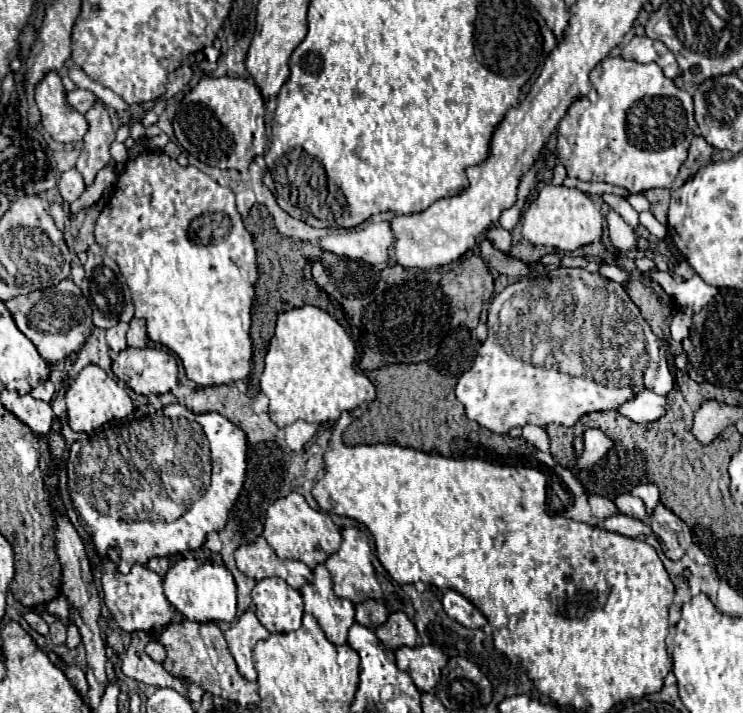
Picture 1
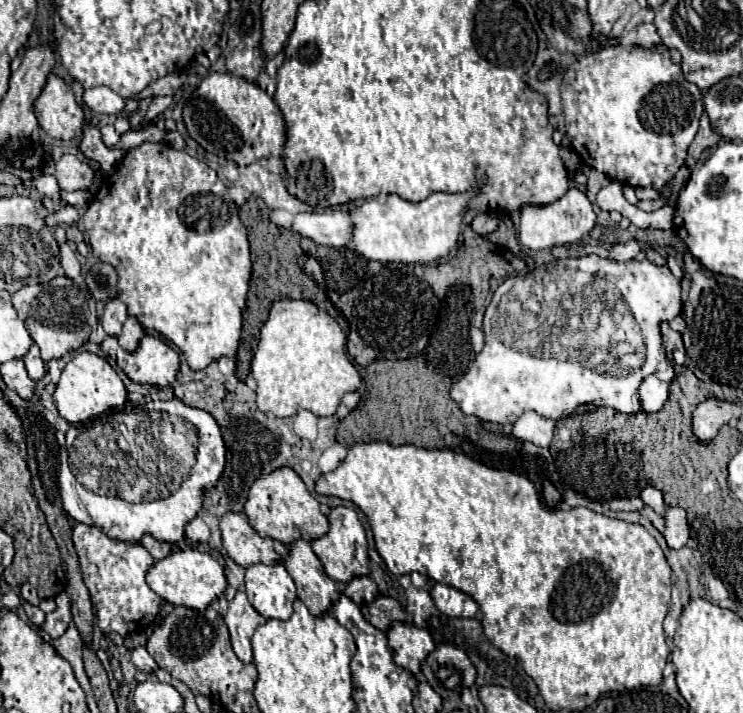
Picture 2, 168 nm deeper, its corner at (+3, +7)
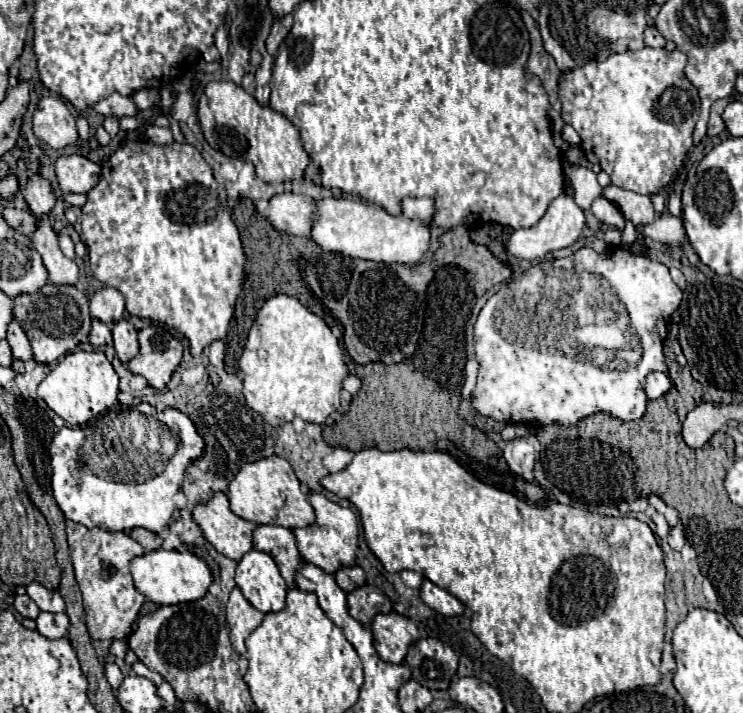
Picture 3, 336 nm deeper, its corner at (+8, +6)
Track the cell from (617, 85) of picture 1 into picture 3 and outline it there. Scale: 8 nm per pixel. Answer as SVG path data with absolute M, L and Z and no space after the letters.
M644 47L640 51L626 51L626 53L616 53L610 55L606 61L592 61L580 69L574 69L570 73L564 73L560 77L560 99L562 99L562 119L564 123L570 123L578 135L582 137L582 151L588 157L596 157L598 163L602 165L602 171L606 171L610 175L610 181L618 187L630 189L634 193L640 195L654 195L658 191L662 191L666 185L670 185L670 181L676 177L676 173L680 171L688 151L692 149L692 133L700 115L700 97L698 97L698 89L686 79L684 75L684 65L686 65L686 55L678 49L674 51L666 51L666 49L654 49L654 47Z

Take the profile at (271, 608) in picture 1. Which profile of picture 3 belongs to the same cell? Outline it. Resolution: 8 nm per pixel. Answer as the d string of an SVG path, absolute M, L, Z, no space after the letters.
M250 549L236 567L236 585L242 595L262 613L282 611L286 607L288 585L282 579L274 559L264 553Z

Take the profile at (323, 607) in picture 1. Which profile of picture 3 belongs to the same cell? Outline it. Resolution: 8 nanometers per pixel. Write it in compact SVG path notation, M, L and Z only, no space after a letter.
M258 525L252 533L252 545L254 549L272 555L288 587L294 589L294 571L296 565L302 563L302 557L296 549L292 531L280 525Z

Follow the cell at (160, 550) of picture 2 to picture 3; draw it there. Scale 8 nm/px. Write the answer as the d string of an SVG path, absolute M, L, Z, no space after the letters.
M142 527L132 529L132 531L130 531L130 537L136 539L136 541L144 547L144 551L156 551L156 549L160 549L160 545L162 545L162 537L160 537L158 533L152 533L152 531L142 529Z

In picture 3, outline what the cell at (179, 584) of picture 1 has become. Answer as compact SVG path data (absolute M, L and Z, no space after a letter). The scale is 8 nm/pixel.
M156 549L148 551L140 557L134 557L130 561L130 571L134 577L136 589L152 603L156 605L176 605L176 603L186 603L192 599L204 597L212 583L212 573L208 565L198 559L192 553L180 553L180 551L166 551L166 549Z

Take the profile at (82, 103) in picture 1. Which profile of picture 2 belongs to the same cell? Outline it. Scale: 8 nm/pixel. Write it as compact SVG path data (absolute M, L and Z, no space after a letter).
M97 86L97 88L85 90L83 102L87 108L95 110L97 114L119 114L125 108L125 98L117 96L107 86Z

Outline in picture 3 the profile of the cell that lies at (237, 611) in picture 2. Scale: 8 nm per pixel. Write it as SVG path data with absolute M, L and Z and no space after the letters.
M234 587L226 603L226 621L230 625L230 641L236 653L246 655L244 641L262 623L262 619L264 619L264 613L252 607L252 603L244 599L242 591Z

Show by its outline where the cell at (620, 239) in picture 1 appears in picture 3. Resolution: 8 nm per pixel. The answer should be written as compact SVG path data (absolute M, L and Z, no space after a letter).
M596 197L596 199L592 201L590 211L592 211L594 217L596 217L598 221L602 221L604 225L616 227L616 229L624 229L624 215L622 215L620 209L618 209L612 201L608 201L606 197Z

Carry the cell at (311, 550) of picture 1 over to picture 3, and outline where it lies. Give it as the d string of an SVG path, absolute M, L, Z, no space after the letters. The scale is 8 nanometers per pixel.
M278 455L264 457L254 463L244 463L228 483L228 499L230 499L230 509L238 517L258 525L276 523L280 527L294 529L294 527L308 527L316 519L312 505L308 503L306 495L300 491L300 483L294 475L292 465Z

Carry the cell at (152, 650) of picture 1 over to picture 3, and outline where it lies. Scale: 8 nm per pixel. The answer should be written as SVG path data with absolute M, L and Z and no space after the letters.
M136 661L134 665L132 665L132 669L134 669L134 673L136 675L140 675L140 677L146 677L146 679L150 679L154 685L160 685L164 679L156 673L156 671L152 671L152 669L148 669L144 663L140 663L140 661Z

